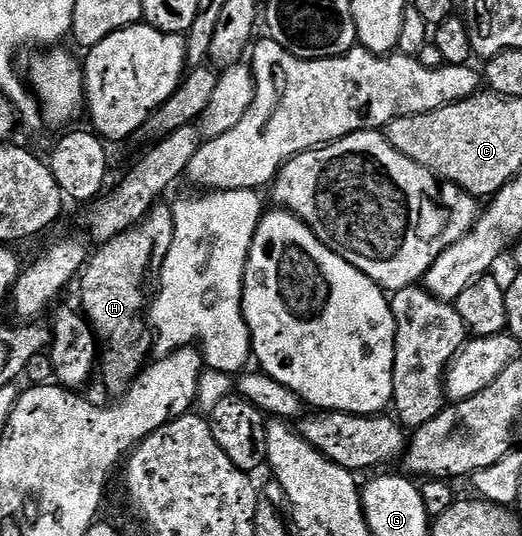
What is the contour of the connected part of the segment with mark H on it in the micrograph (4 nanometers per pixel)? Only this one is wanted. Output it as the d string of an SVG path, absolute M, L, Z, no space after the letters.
M157 202L150 214L142 221L136 222L131 230L113 237L108 243L96 246L90 252L87 265L77 283L79 295L83 298L82 314L90 323L92 332L98 338L99 335L103 338L103 383L108 391L115 395L113 397L122 396L127 391L148 362L147 354L152 354L153 351L150 338L135 338L148 334L149 331L149 323L144 315L145 299L143 303L142 291L147 270L154 259L155 262L162 260L171 245L173 207L170 202L165 202Z

